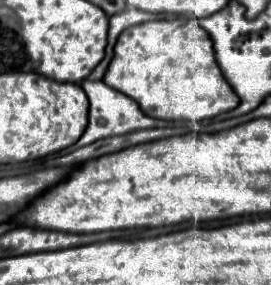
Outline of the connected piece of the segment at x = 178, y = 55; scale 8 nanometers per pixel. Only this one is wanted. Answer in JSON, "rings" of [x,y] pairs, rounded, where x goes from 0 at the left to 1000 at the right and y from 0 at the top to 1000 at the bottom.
{"rings":[[[712,56],[565,70],[469,98],[424,154],[424,196],[380,288],[491,344],[542,407],[594,421],[734,428],[882,365],[793,211],[779,126]]]}

